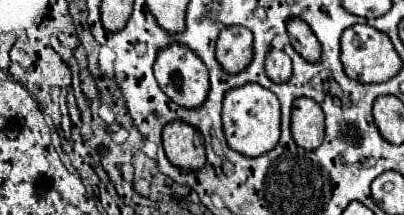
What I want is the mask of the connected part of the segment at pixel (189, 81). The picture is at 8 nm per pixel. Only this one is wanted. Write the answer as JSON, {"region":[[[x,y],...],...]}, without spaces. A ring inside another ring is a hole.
{"region":[[[173,44],[157,54],[155,78],[161,90],[181,108],[201,108],[209,94],[207,66],[181,44]]]}

